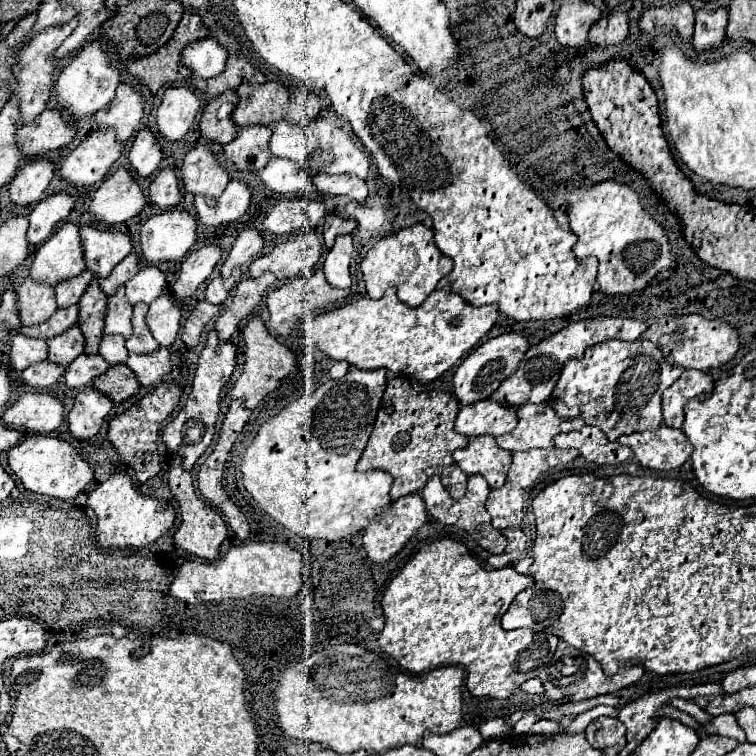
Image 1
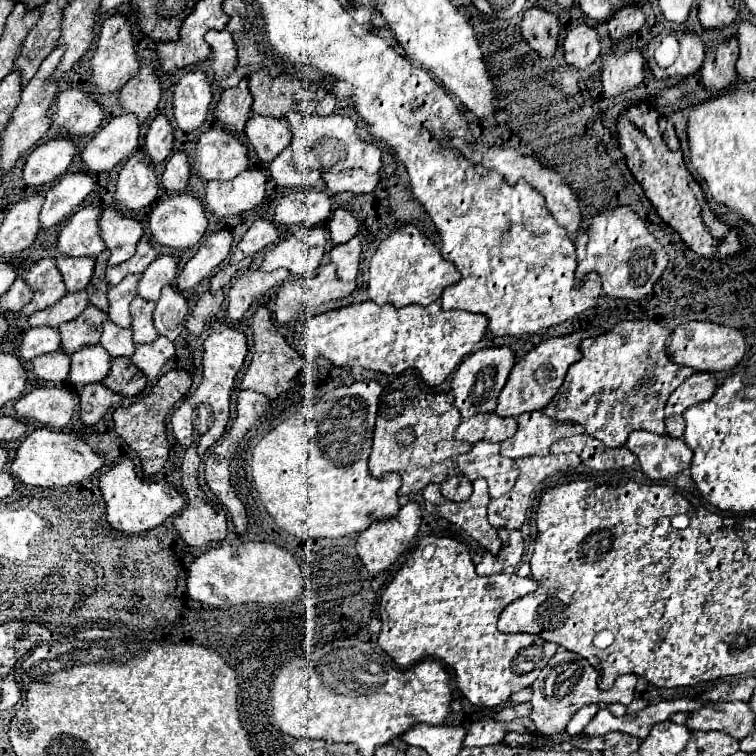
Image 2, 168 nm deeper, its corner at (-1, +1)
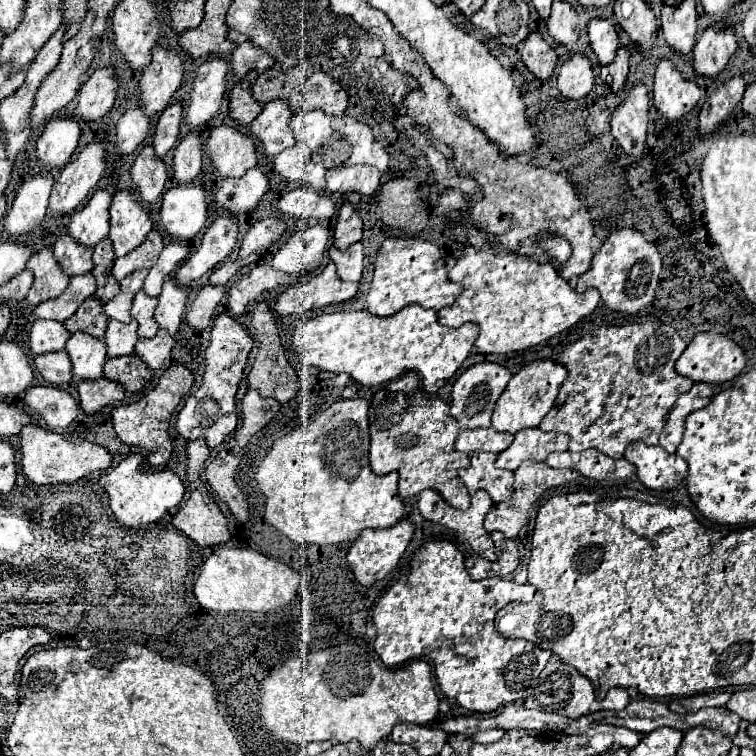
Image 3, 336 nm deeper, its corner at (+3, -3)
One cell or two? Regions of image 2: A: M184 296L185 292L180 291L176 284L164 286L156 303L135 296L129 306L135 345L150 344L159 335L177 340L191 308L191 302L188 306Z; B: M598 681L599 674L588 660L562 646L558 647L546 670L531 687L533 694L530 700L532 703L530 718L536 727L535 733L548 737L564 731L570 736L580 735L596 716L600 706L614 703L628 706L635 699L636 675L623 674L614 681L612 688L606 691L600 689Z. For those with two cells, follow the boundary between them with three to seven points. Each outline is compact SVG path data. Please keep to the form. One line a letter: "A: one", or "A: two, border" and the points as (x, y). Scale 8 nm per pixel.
A: two, border (155, 303), (152, 322), (159, 334)
B: two, border (599, 706), (595, 703), (584, 705), (567, 722), (565, 730)

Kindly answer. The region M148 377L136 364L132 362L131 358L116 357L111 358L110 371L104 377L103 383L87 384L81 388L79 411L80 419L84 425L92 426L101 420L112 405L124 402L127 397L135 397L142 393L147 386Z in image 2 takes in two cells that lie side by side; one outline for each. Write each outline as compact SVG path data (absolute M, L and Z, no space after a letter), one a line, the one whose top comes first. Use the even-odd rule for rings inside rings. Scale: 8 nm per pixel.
M127 357L111 358L110 371L103 380L106 388L123 395L125 399L140 395L148 382L144 372Z
M103 383L87 384L81 388L79 411L84 425L92 426L101 420L112 405L124 402L123 395L106 388Z

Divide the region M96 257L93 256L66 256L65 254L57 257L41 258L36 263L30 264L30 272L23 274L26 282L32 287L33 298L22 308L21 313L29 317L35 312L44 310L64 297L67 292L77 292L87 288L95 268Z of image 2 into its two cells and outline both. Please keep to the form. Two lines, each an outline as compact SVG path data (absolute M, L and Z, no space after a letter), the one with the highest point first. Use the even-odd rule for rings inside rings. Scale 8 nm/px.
M66 256L55 257L58 270L62 274L67 292L77 292L87 288L95 268L96 257Z
M55 257L41 258L30 264L28 274L23 274L26 282L32 287L33 298L22 308L21 313L29 317L35 312L44 310L67 294L65 282L56 265Z

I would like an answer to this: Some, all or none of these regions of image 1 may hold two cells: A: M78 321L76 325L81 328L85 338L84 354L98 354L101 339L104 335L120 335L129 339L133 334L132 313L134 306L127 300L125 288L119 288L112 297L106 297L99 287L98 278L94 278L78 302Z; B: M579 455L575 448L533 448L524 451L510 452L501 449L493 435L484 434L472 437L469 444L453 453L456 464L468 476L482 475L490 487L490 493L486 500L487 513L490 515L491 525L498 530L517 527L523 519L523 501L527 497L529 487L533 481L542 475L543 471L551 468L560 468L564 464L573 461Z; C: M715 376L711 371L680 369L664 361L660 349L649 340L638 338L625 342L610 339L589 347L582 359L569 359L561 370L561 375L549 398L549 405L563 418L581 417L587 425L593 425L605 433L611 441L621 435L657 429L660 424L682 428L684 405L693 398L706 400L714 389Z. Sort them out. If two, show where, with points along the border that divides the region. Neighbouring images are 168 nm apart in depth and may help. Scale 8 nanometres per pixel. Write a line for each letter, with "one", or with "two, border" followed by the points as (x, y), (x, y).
A: two, border (108, 297), (106, 299), (103, 323), (104, 334)
B: two, border (512, 452), (504, 482), (501, 486), (490, 488)
C: two, border (683, 370), (661, 393), (662, 423)

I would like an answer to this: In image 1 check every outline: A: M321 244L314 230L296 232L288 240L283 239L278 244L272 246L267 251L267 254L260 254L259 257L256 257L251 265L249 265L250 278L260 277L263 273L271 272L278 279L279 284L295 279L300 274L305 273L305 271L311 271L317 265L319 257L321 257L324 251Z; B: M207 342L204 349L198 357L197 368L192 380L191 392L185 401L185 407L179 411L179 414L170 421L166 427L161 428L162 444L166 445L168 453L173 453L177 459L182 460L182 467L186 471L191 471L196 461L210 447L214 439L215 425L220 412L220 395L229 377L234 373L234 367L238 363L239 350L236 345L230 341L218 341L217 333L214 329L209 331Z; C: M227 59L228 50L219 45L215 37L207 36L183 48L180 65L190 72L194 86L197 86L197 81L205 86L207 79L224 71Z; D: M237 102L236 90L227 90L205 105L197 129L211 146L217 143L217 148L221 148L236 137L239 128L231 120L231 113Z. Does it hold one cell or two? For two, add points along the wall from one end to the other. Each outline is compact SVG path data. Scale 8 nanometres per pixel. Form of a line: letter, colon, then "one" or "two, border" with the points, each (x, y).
A: one
B: one
C: one
D: one

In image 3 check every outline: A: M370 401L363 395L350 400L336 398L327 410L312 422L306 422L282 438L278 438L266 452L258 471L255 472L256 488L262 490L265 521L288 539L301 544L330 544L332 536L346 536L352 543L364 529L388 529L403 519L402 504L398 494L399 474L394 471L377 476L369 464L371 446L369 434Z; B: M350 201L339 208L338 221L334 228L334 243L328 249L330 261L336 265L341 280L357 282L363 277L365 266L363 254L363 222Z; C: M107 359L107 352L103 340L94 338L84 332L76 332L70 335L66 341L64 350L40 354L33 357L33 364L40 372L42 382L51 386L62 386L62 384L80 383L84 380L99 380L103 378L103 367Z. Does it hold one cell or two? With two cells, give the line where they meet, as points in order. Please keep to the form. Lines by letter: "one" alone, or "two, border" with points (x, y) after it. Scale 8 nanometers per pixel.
A: one
B: two, border (361, 241), (358, 240), (343, 249), (333, 246)
C: two, border (65, 350), (70, 361), (71, 375), (74, 381)

